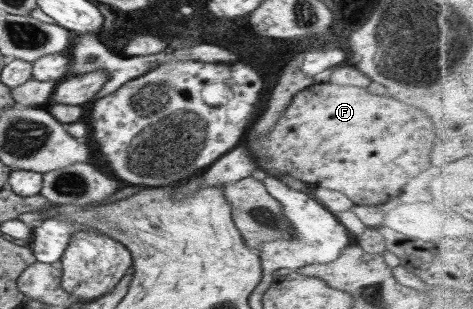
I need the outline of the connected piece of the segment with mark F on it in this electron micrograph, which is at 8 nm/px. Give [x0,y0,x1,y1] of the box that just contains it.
[244,82,435,205]

